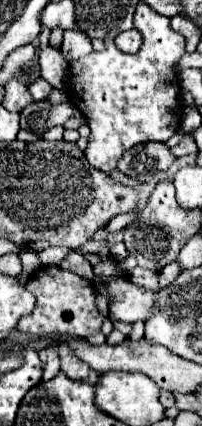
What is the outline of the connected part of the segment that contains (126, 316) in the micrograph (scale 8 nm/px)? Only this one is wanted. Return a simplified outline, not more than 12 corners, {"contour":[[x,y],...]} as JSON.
{"contour":[[110,257],[94,265],[106,275],[110,313],[126,323],[148,321],[156,293],[116,277]]}

